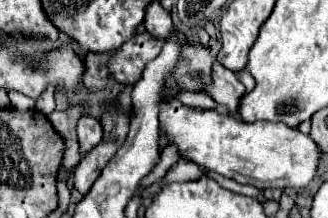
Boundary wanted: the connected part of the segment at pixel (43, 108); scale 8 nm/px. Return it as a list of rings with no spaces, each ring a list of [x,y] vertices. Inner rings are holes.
[[[47,87],[45,93],[37,99],[37,109],[43,113],[43,115],[49,115],[53,109],[55,109],[55,97],[53,97],[53,89]]]

